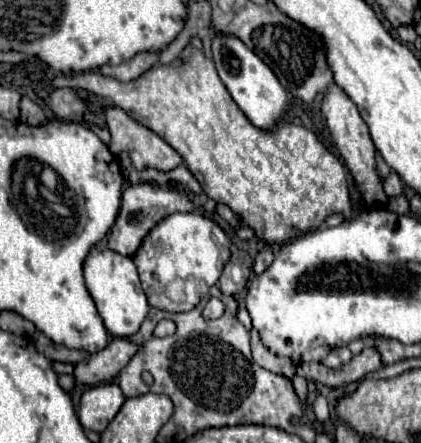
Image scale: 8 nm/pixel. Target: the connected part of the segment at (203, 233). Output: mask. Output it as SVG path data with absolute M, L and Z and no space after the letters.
M171 214L161 220L145 236L139 252L133 256L149 304L167 312L193 310L201 296L217 284L223 266L231 256L229 246L231 238L227 232L203 214Z

